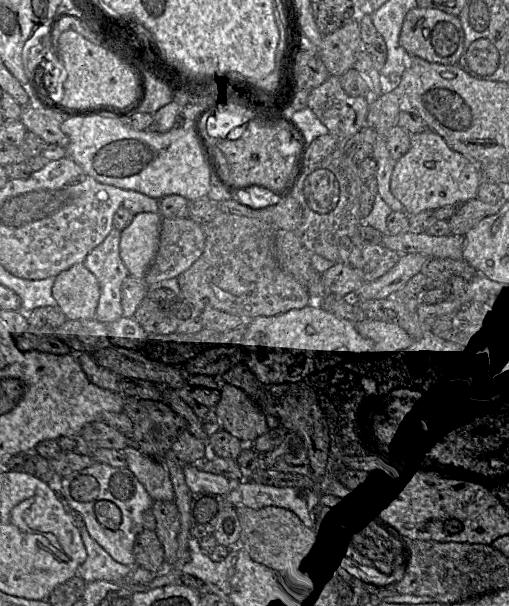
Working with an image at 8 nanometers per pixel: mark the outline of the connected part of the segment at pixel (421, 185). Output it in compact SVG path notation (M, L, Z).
M435 131L411 134L409 150L396 161L391 176L391 193L404 205L408 215L464 203L477 197L483 177L480 167L465 155L451 149Z

